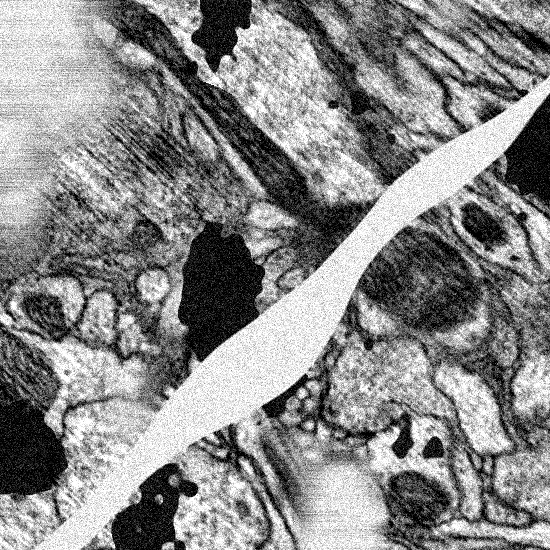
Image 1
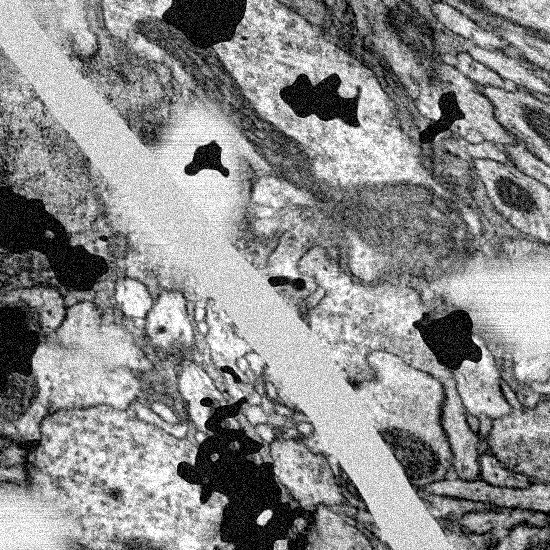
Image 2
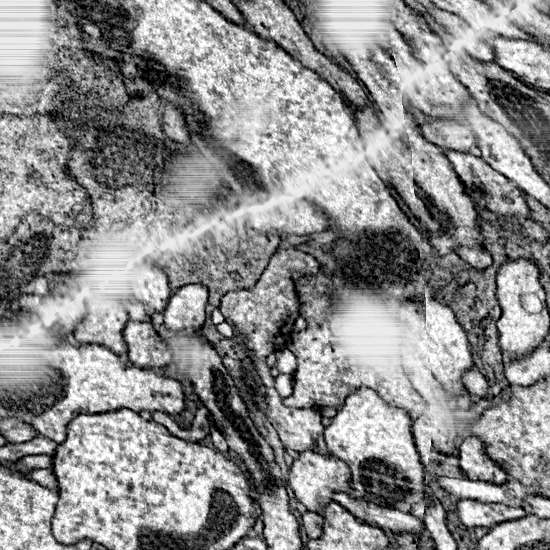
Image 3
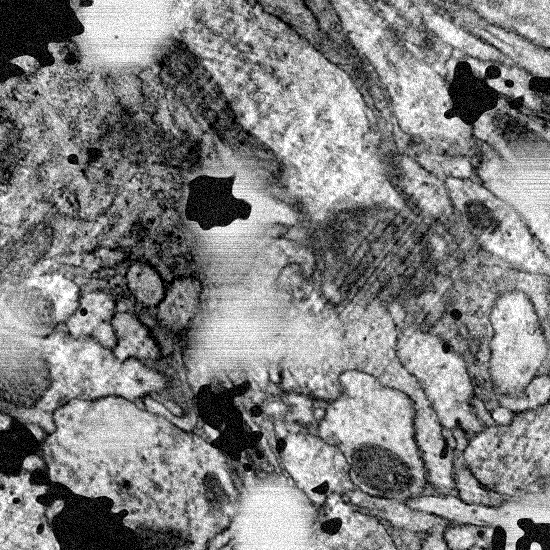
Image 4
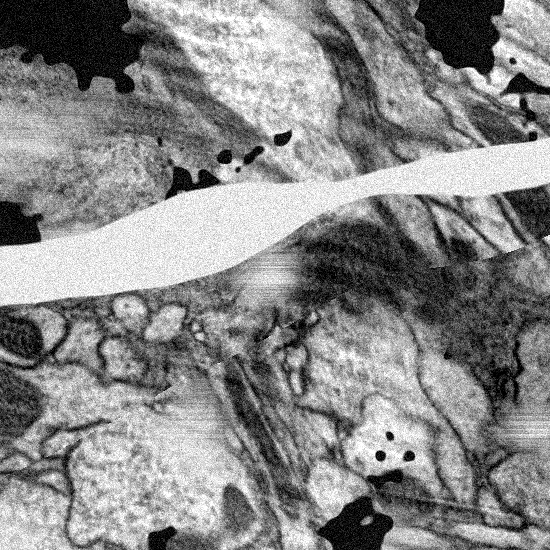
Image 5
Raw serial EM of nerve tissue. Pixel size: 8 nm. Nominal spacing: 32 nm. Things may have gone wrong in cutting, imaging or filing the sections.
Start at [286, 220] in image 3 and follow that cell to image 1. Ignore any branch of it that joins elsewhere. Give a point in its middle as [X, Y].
[261, 216]

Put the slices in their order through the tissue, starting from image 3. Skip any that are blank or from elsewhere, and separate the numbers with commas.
3, 5, 4, 2, 1

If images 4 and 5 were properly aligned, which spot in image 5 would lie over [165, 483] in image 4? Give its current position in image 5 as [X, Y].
[186, 492]

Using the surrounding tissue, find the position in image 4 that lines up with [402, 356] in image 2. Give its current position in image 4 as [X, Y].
[377, 375]

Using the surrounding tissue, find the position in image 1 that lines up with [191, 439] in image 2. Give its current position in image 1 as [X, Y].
[232, 461]

